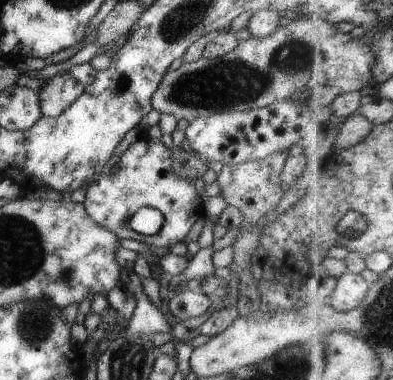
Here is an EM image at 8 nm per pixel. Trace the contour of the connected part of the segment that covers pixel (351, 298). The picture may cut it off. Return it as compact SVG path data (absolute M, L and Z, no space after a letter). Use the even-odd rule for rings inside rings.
M349 272L342 276L332 294L330 305L340 313L346 313L361 306L369 292L369 283L361 274Z

